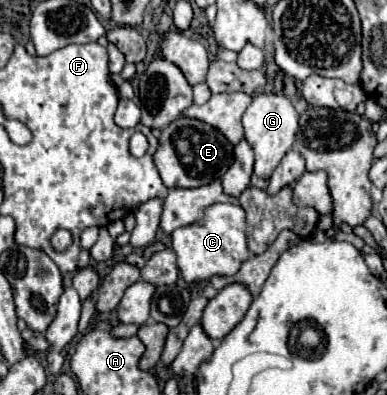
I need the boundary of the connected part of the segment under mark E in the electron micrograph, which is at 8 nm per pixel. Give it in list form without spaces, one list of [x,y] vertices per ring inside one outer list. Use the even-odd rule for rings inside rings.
[[[179,117],[161,131],[159,147],[157,147],[157,153],[153,155],[153,161],[161,173],[163,183],[169,189],[171,187],[199,187],[215,179],[221,179],[227,167],[231,165],[231,155],[233,155],[231,143],[217,129],[197,119]]]

